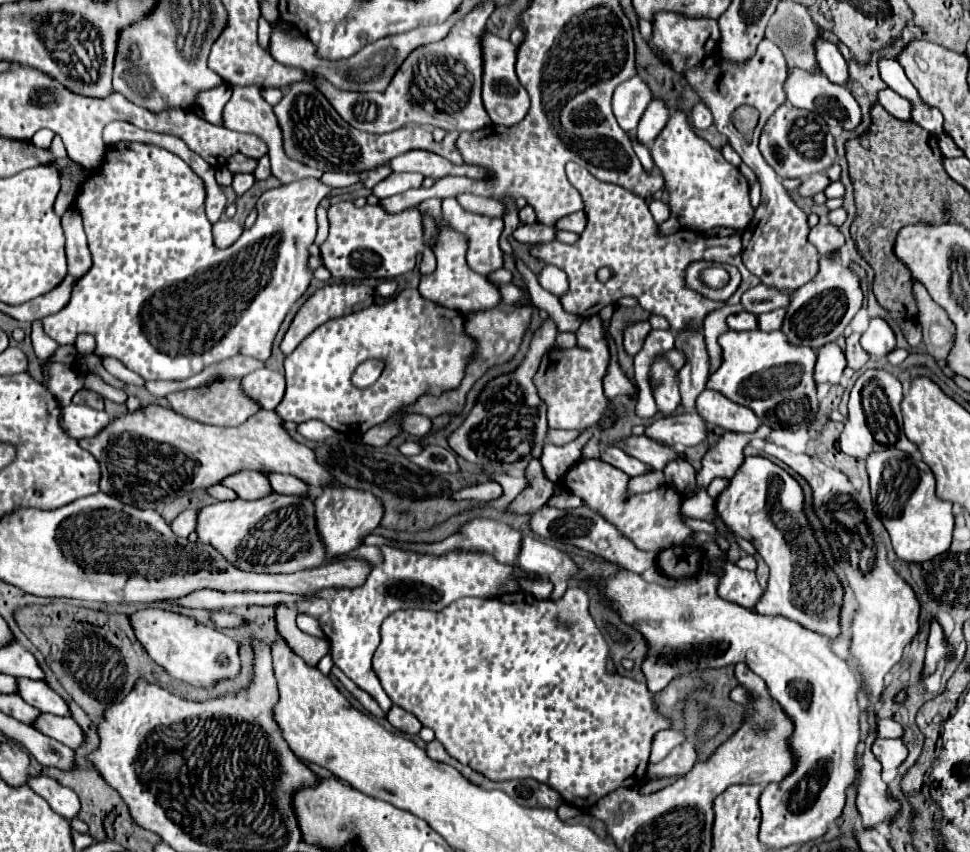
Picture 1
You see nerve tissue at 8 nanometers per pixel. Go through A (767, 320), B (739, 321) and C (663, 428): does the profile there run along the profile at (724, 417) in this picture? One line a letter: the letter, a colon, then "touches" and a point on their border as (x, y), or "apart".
A: apart
B: apart
C: touches (702, 417)

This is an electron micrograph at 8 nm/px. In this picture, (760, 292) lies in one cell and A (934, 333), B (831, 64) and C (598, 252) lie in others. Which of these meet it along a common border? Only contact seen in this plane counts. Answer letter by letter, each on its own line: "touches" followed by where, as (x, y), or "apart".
A: apart
B: apart
C: touches (746, 290)

